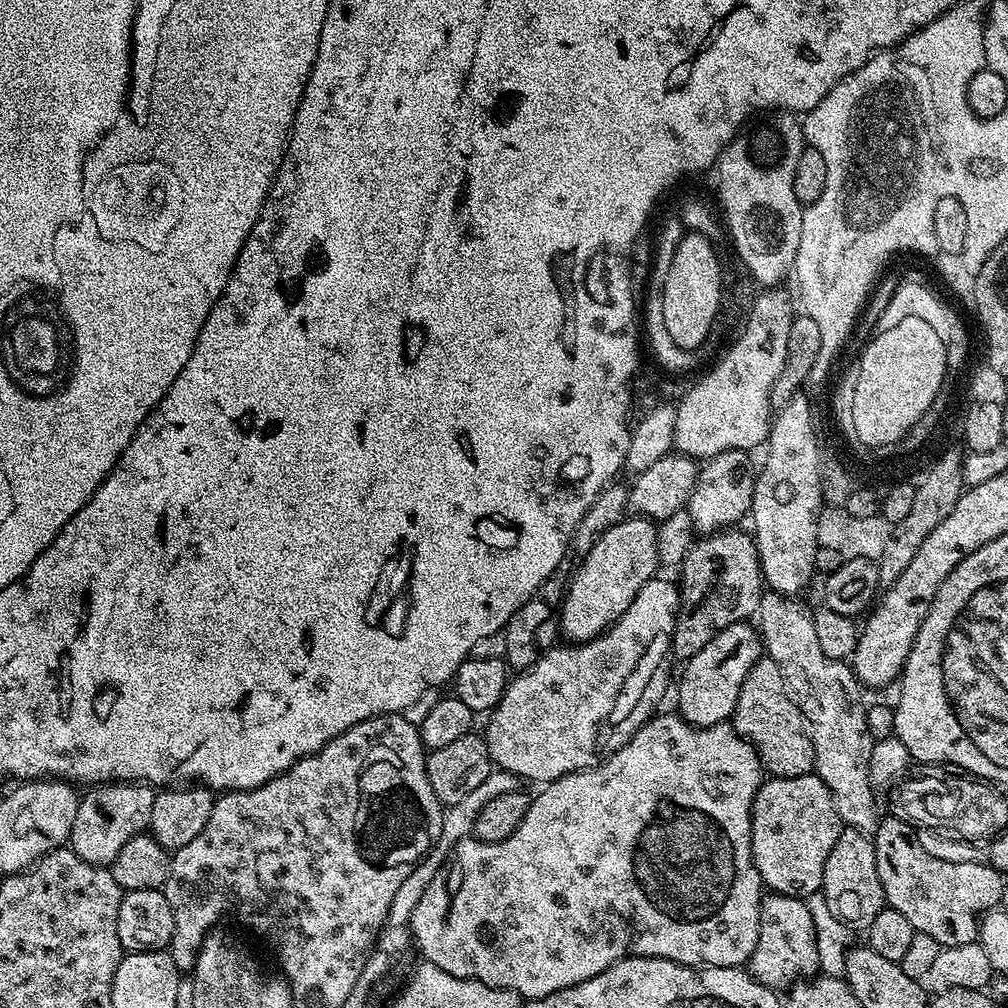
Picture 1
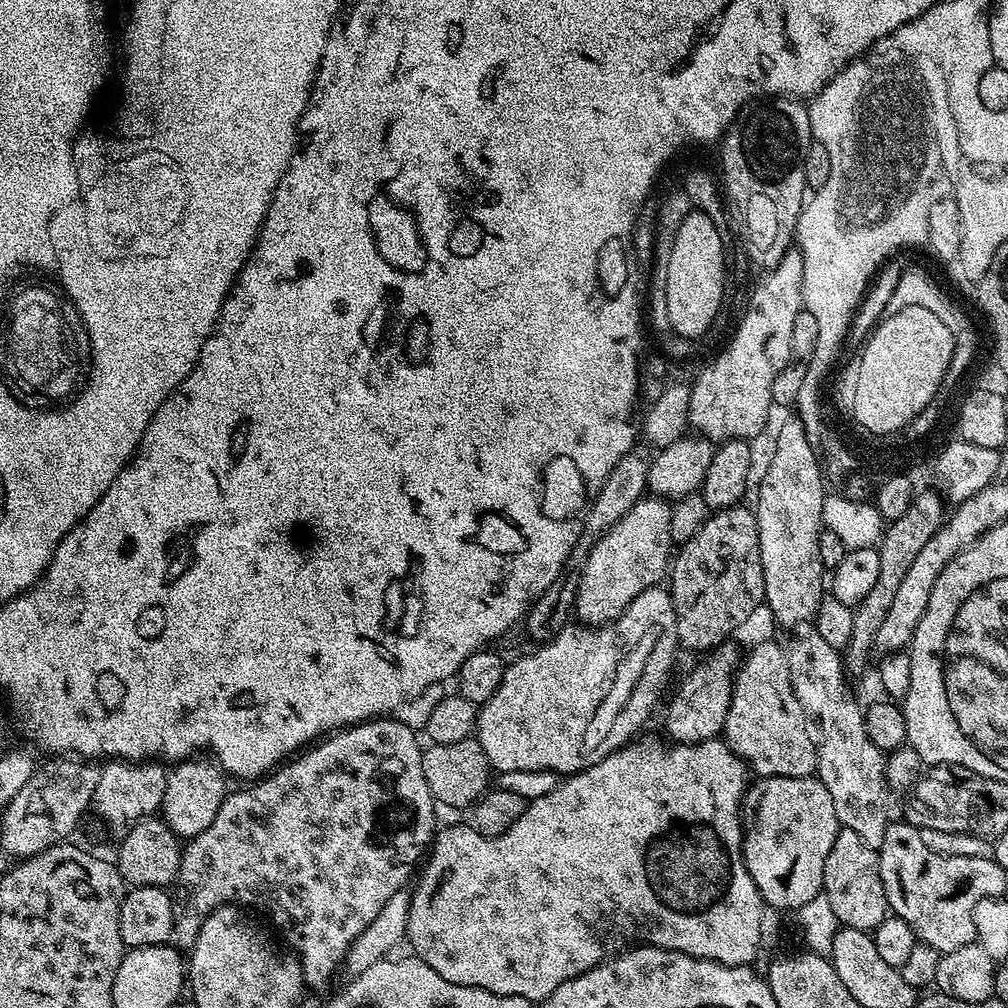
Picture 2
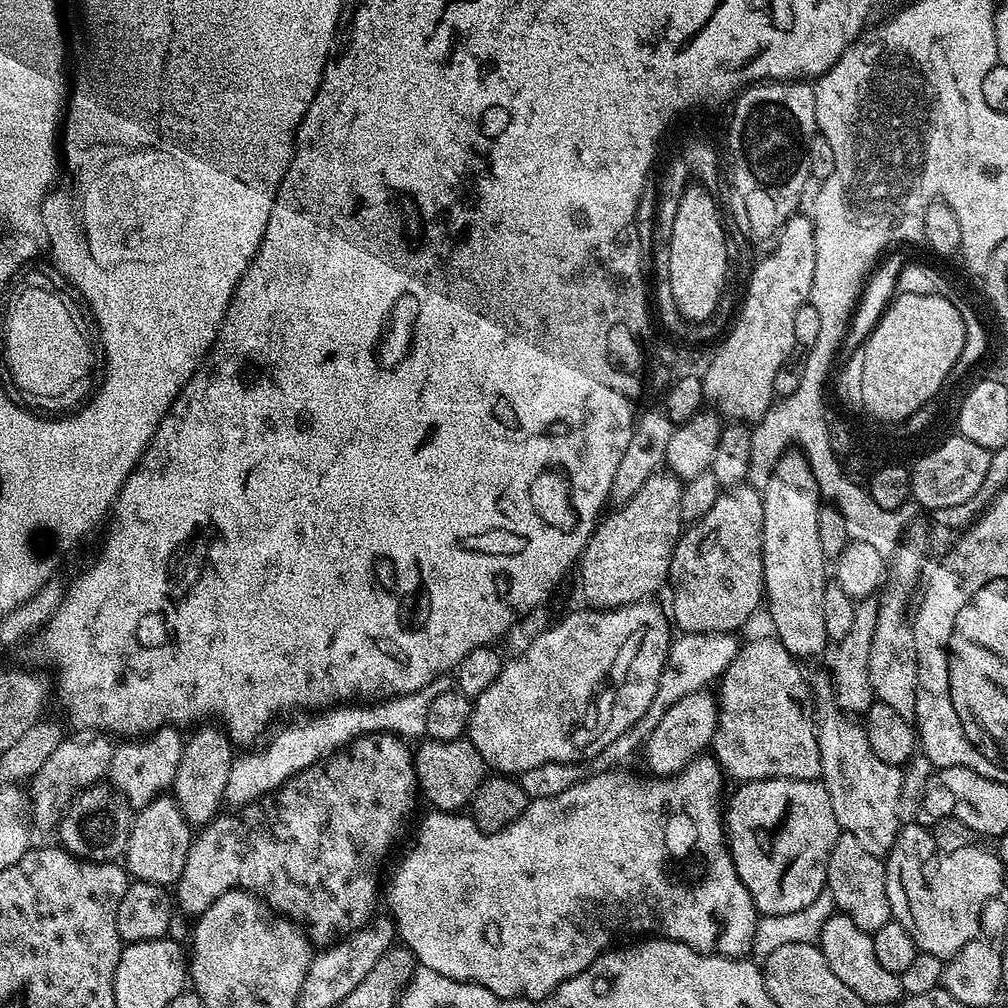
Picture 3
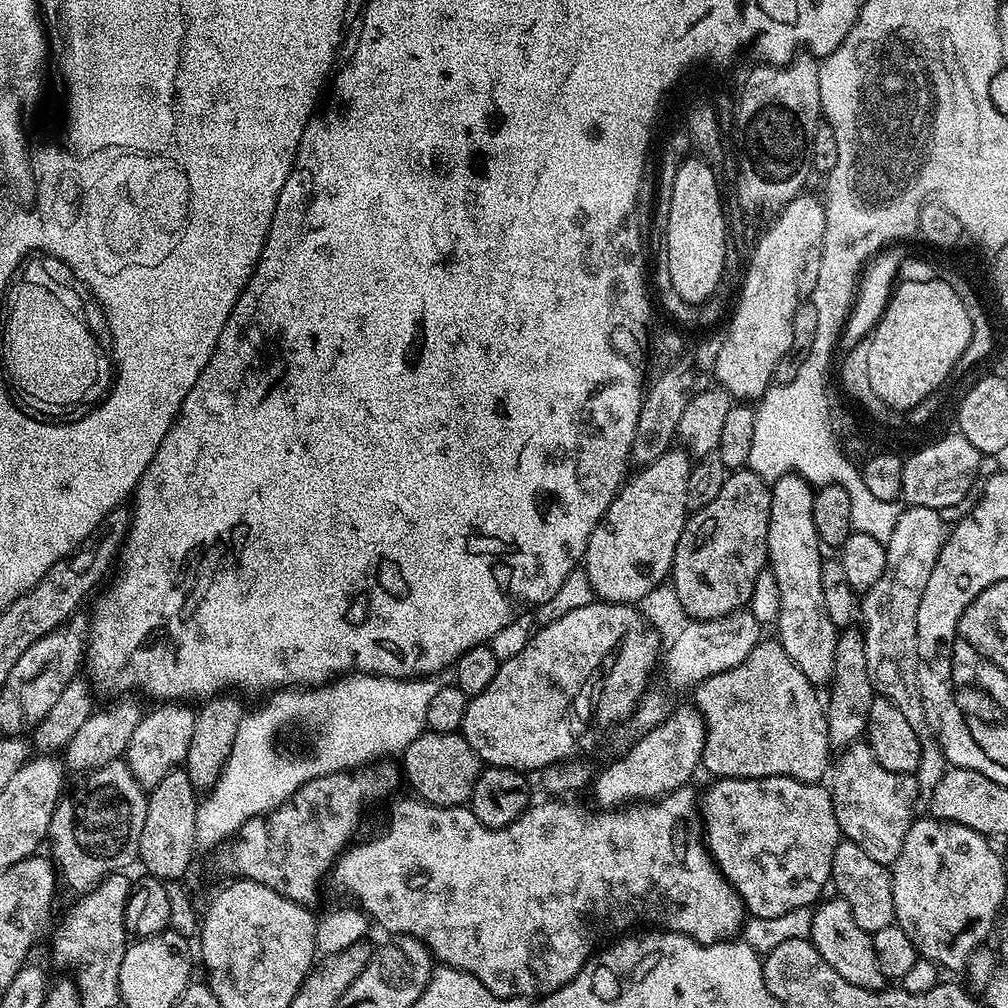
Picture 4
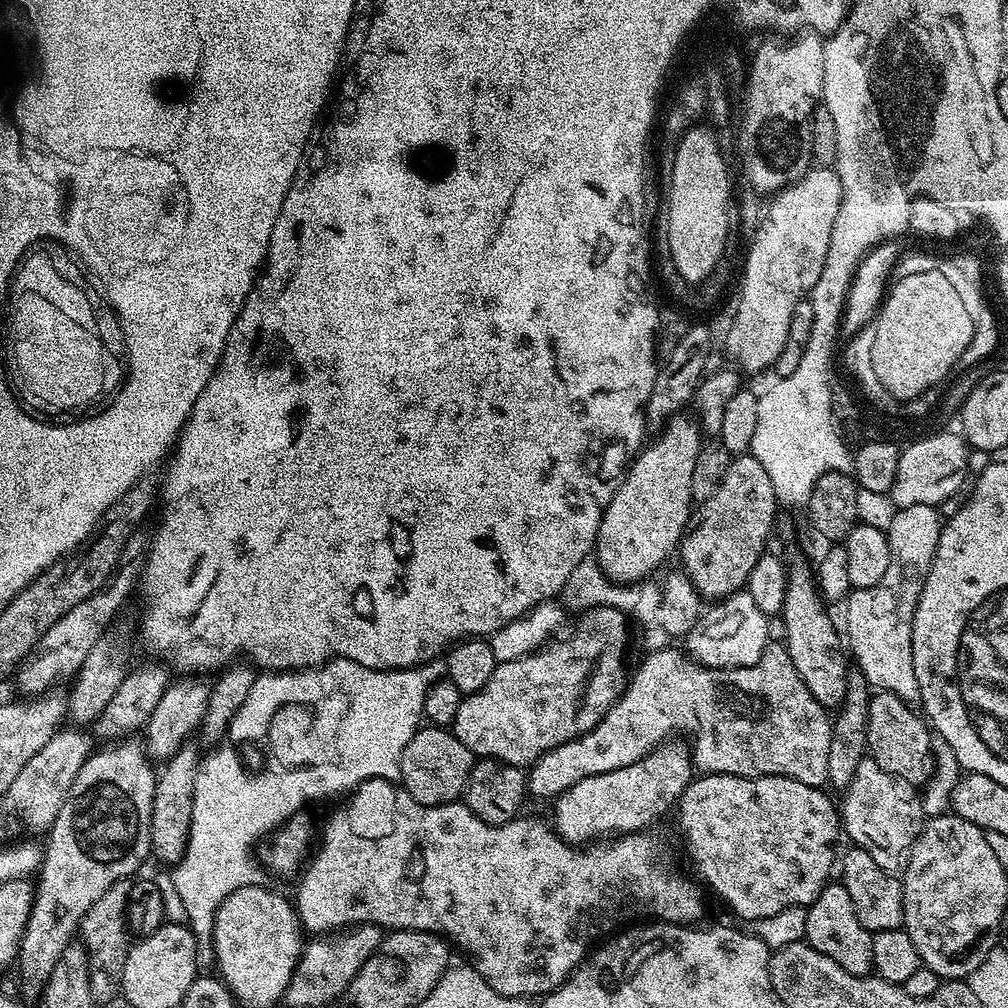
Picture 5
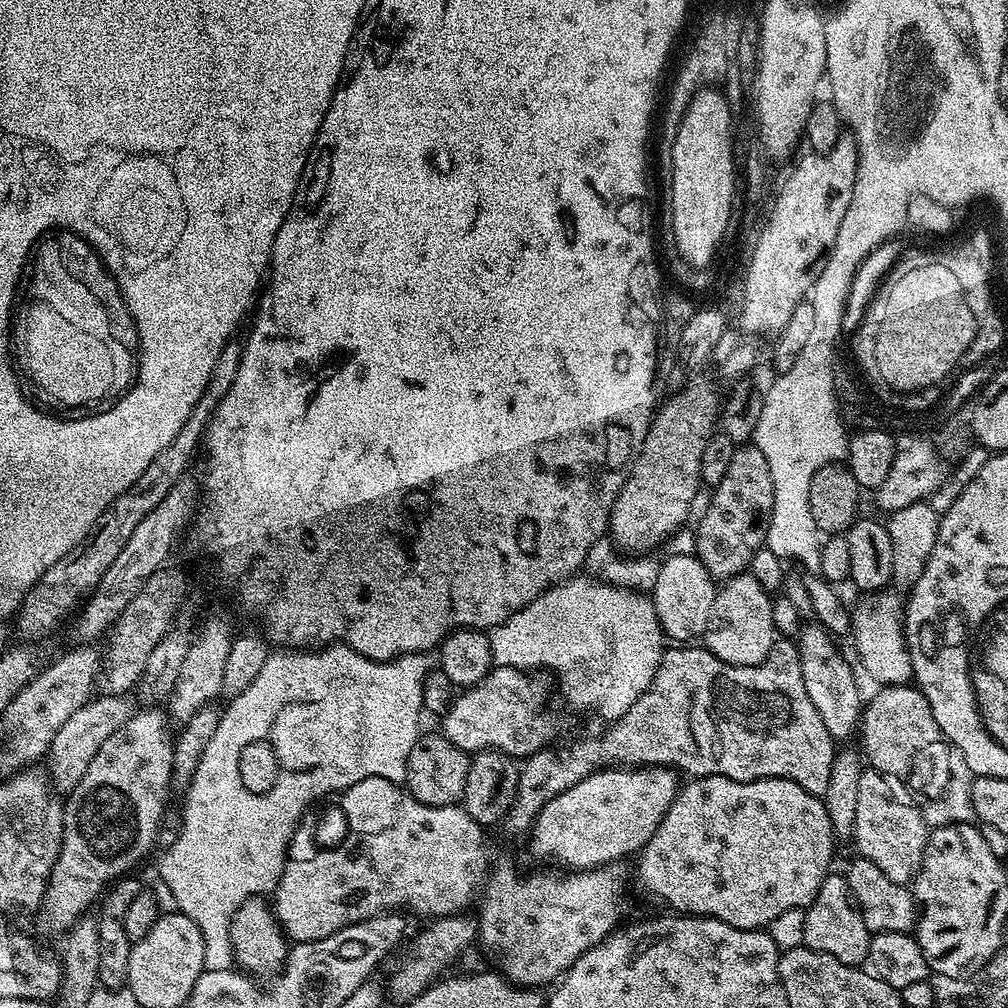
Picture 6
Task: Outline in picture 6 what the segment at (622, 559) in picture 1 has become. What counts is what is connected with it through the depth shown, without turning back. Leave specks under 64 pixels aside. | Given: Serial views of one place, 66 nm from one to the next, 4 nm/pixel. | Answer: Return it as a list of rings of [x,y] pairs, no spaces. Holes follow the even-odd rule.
[[[693,375],[655,409],[640,453],[624,479],[608,519],[611,539],[621,553],[651,553],[651,548],[658,547],[664,539],[665,543],[685,527],[688,507],[695,502],[696,491],[702,488],[702,454],[706,442],[717,431],[722,407],[721,393],[716,393],[715,386],[702,375]]]

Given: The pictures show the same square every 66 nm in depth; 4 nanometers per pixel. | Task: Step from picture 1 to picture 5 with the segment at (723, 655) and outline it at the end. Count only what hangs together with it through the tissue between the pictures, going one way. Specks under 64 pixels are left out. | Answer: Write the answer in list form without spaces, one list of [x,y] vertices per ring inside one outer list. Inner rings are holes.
[[[673,738],[648,752],[646,758],[630,766],[622,766],[622,770],[610,770],[606,774],[582,778],[582,782],[574,782],[574,786],[554,800],[557,834],[568,844],[584,846],[601,838],[615,838],[651,829],[651,824],[659,816],[677,807],[680,795],[694,779],[689,745],[680,742]]]

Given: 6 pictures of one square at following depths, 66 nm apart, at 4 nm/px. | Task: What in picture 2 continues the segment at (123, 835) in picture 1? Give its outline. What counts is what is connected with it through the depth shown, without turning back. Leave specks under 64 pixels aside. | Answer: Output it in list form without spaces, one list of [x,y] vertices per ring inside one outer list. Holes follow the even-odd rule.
[[[112,758],[105,764],[108,765],[100,768],[98,787],[92,791],[90,808],[104,819],[104,824],[110,831],[123,833],[138,821],[155,817],[159,813],[162,794],[166,794],[168,777],[163,763],[129,762]]]

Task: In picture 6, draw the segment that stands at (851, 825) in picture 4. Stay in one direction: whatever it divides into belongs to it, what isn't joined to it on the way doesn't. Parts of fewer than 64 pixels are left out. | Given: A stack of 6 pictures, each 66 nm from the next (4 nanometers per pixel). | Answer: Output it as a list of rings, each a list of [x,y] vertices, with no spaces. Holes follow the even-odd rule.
[[[866,770],[862,778],[858,778],[858,810],[854,813],[851,839],[856,840],[856,848],[860,851],[857,853],[874,862],[886,878],[894,878],[894,882],[908,886],[920,869],[930,829],[924,821],[923,811],[915,808],[903,791],[896,792],[895,787],[897,785],[889,777],[875,770]]]

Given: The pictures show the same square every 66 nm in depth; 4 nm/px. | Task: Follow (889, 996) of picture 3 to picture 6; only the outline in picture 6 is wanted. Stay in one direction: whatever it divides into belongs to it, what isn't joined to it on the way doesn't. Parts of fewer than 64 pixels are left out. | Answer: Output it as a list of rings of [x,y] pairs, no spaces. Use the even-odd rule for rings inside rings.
[[[847,875],[825,876],[814,902],[808,905],[805,911],[804,921],[806,930],[803,947],[830,954],[830,958],[838,958],[838,962],[846,962],[853,966],[863,965],[867,961],[873,933],[868,931],[866,922],[862,922],[860,907],[852,896]]]

